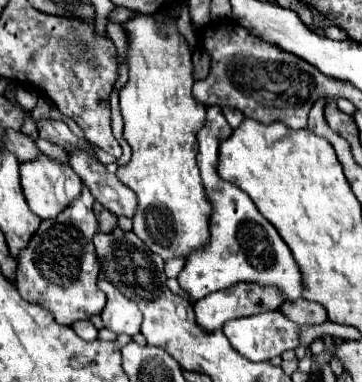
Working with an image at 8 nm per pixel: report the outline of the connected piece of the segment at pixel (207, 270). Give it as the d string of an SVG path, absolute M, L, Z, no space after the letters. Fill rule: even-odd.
M219 106L206 108L206 120L199 130L199 154L197 154L197 166L201 170L201 180L205 188L205 196L211 204L211 218L209 218L209 242L201 250L193 250L183 270L179 272L177 280L179 286L189 294L191 302L201 300L203 296L211 294L213 290L221 290L227 286L233 286L237 282L255 282L263 286L277 286L283 290L283 294L291 300L279 306L283 314L297 324L323 324L327 320L327 312L317 302L309 300L295 300L301 298L303 282L299 266L295 264L289 246L283 242L279 232L273 228L273 224L263 218L263 214L257 210L253 200L241 192L237 186L231 186L229 182L221 180L217 174L217 160L219 160L219 142L231 136L233 129L229 126L225 116L221 114Z

